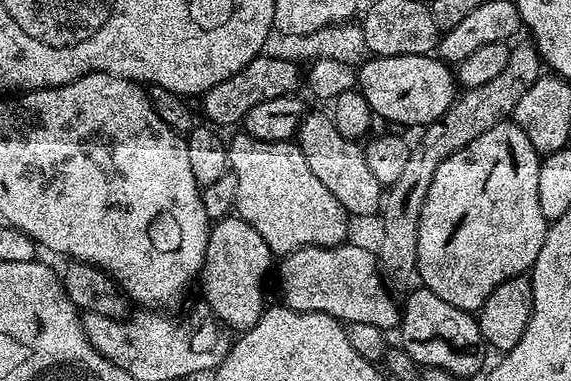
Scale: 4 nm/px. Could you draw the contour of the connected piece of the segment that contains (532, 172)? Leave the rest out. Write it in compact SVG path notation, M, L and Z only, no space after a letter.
M504 122L493 126L493 130L485 130L485 134L481 134L481 138L473 138L473 142L469 142L469 146L449 154L449 158L445 158L445 162L441 162L441 166L437 166L437 174L433 174L433 186L429 186L429 194L425 198L425 206L421 210L419 233L417 234L417 262L419 263L417 276L418 279L423 279L420 280L422 287L437 294L437 298L445 298L445 302L449 302L449 306L457 306L461 310L475 314L483 307L489 294L493 294L493 290L497 286L501 286L501 282L512 280L514 276L524 275L535 267L535 259L537 254L541 254L541 246L545 242L549 227L549 221L545 218L545 214L541 214L541 198L537 198L540 159L540 153L535 151L533 142L529 142L529 138L525 138L523 131L513 122Z

